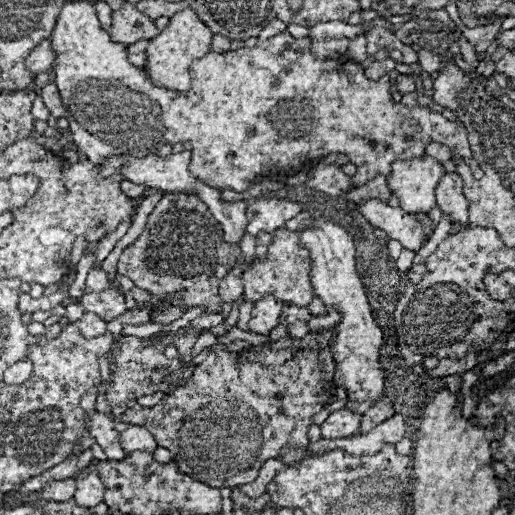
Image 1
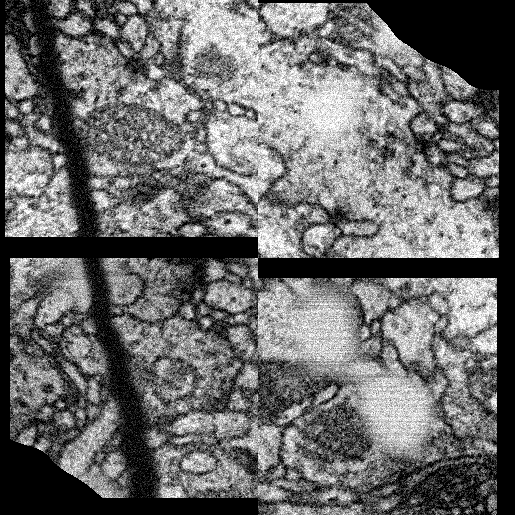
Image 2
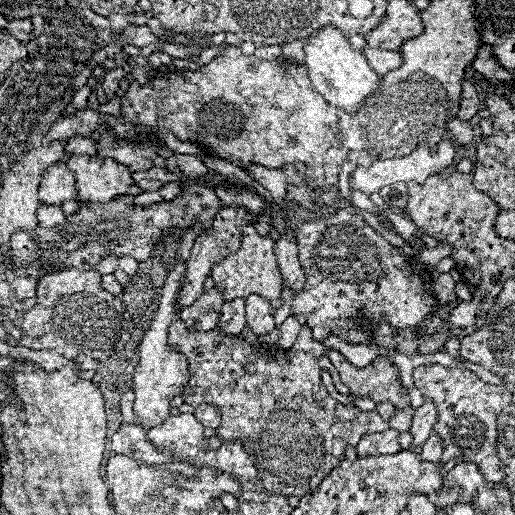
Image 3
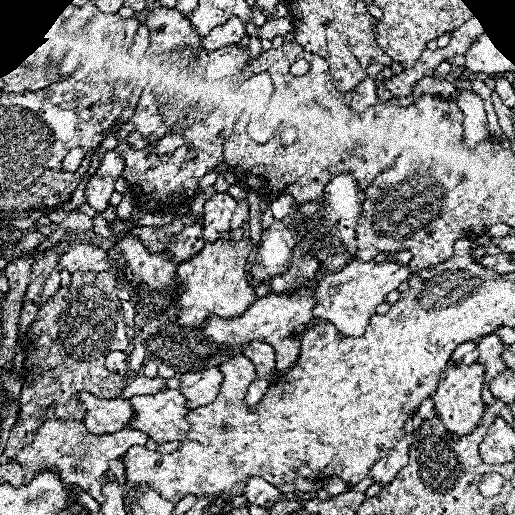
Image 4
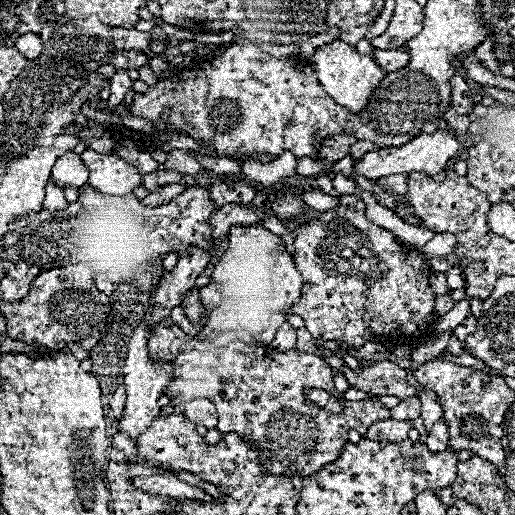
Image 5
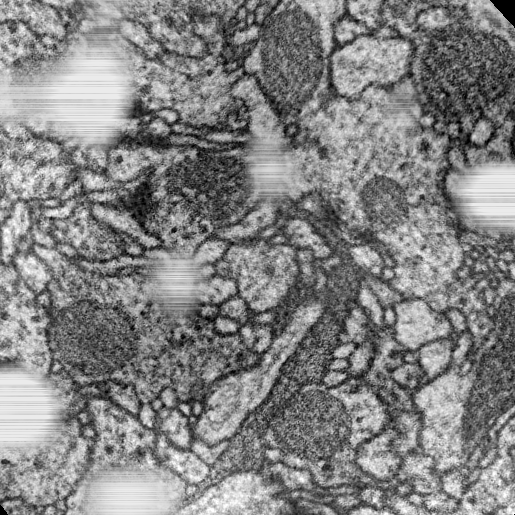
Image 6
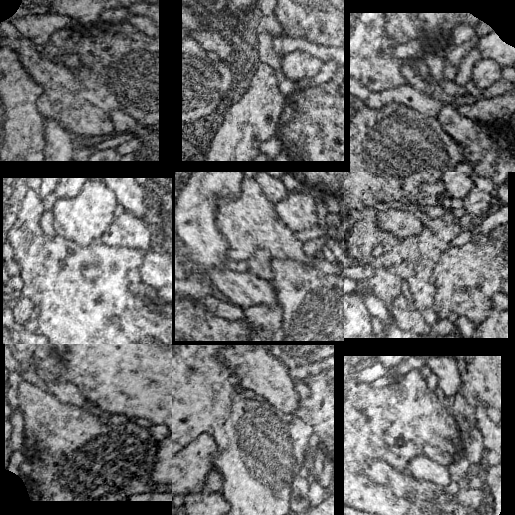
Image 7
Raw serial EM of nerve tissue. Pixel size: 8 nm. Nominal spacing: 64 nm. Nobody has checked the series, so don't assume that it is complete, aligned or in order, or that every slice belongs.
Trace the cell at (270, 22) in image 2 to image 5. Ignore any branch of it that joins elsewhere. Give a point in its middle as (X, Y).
(348, 79)

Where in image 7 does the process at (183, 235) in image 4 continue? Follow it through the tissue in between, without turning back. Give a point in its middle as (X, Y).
(273, 187)

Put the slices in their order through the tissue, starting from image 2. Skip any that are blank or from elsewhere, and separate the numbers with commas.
2, 4, 7, 1, 6, 3, 5

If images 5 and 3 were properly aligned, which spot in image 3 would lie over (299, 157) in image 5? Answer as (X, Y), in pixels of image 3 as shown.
(302, 167)

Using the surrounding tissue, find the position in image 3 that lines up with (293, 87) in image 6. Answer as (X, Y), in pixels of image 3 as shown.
(377, 134)

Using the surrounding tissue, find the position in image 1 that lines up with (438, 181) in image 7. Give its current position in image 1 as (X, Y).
(157, 431)

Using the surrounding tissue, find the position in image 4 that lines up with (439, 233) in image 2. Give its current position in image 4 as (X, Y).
(220, 455)

